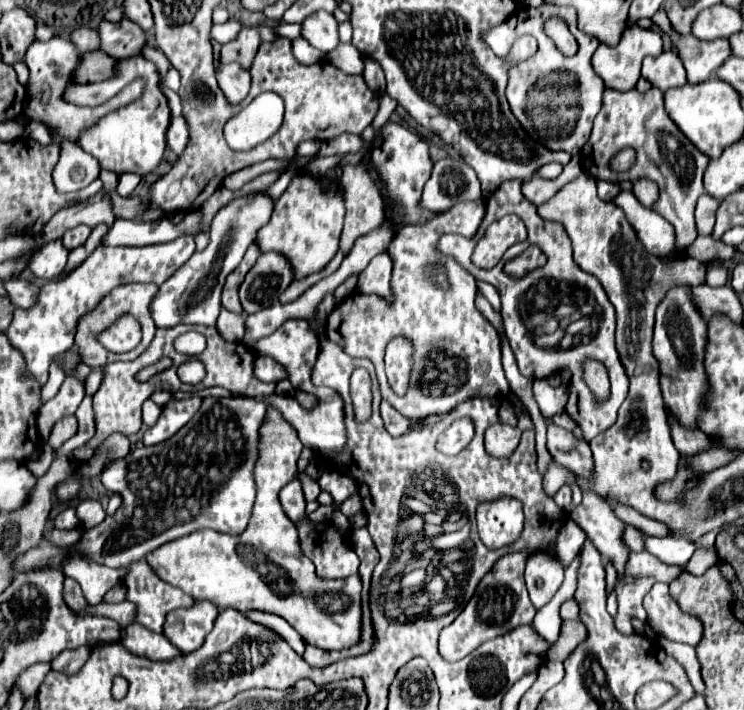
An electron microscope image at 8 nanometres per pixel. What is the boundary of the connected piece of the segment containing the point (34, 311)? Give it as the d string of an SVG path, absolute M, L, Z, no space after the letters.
M176 239L176 243L146 245L146 247L104 247L98 245L94 253L62 279L54 279L40 289L36 307L16 309L12 327L6 335L10 343L22 351L28 369L40 383L48 381L48 367L52 359L74 347L78 319L90 313L114 287L128 283L154 283L168 281L194 253L194 239Z

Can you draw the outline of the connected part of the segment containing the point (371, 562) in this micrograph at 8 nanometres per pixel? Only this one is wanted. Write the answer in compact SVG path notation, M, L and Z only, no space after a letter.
M356 529L352 533L352 547L354 547L356 555L360 557L362 583L370 585L370 577L372 577L372 571L374 571L376 563L380 561L380 555L376 551L376 545L374 545L368 529Z

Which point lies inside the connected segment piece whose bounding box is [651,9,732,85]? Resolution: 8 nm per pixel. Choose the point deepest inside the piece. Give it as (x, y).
(700, 59)

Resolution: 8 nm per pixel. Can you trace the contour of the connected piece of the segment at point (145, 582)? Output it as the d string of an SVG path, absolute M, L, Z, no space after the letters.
M144 561L130 565L130 573L124 583L128 587L128 601L138 605L136 621L156 633L162 633L166 613L194 603L190 595L184 595L184 591L158 579Z

